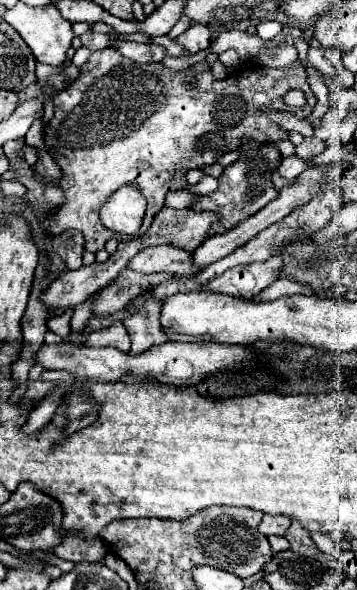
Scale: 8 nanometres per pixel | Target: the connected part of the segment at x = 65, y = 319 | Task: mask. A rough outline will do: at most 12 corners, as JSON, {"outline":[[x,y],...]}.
{"outline":[[75,307],[47,321],[49,331],[67,339]]}

